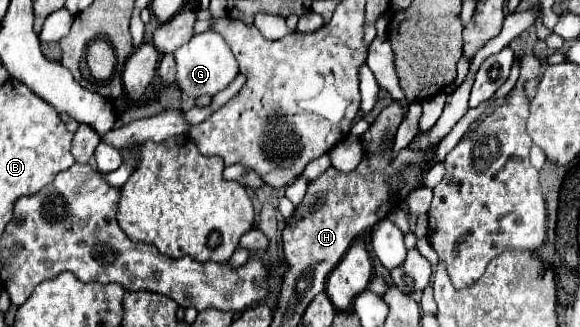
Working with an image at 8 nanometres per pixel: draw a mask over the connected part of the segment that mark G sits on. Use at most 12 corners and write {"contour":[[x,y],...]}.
{"contour":[[215,31],[175,51],[177,85],[191,97],[215,95],[239,73]]}

